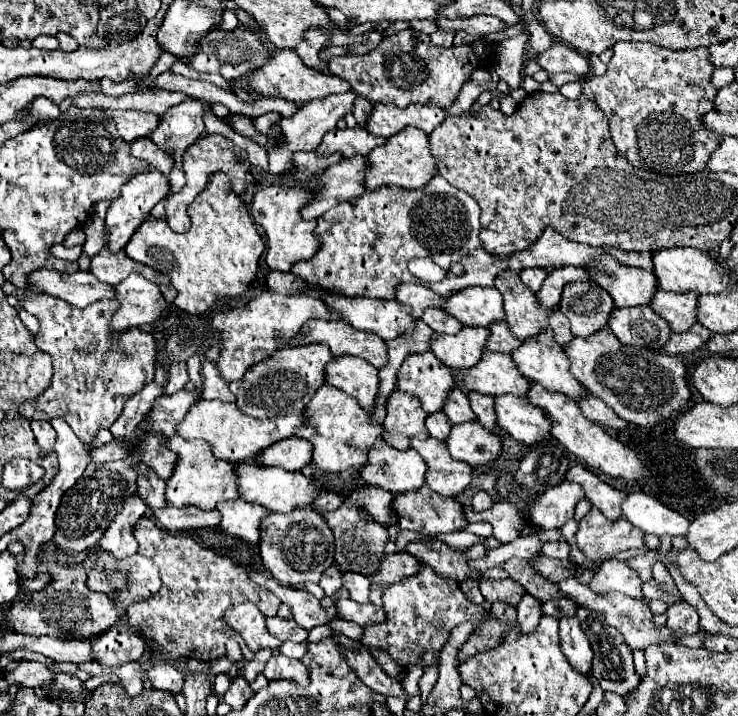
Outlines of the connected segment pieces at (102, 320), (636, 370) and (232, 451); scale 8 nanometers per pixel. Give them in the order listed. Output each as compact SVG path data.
M30 293L24 299L22 307L30 315L38 317L38 321L40 321L40 329L34 337L34 343L38 349L46 351L52 357L54 377L52 377L50 387L42 395L28 399L26 403L20 403L18 413L22 417L26 417L28 421L36 421L36 419L50 421L54 417L60 417L72 427L72 431L78 435L78 439L82 443L90 443L100 429L108 429L120 417L124 403L154 379L154 371L156 371L156 367L154 367L154 361L156 361L154 337L152 337L152 333L132 327L132 329L122 331L120 339L112 339L112 335L116 333L112 329L112 317L120 309L120 303L116 299L96 301L96 305L78 309L78 307L74 307L58 297L52 297L48 293Z
M600 329L600 333L592 337L576 337L564 351L576 381L632 425L654 427L662 419L678 415L692 397L686 381L686 367L678 357L622 345L608 329Z
M202 399L200 403L192 405L190 411L186 413L184 421L178 425L178 435L184 439L204 439L212 445L214 455L220 459L228 461L246 461L250 457L256 457L260 451L266 447L274 445L280 439L286 439L294 435L294 431L302 425L306 425L308 413L296 411L284 417L274 417L274 419L254 419L246 413L240 411L236 403L222 403L222 401L206 401Z

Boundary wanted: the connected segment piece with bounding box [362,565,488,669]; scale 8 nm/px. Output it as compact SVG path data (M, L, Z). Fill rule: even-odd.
M424 565L424 571L420 571L416 577L390 585L384 591L382 599L388 619L380 625L363 626L362 641L386 649L402 669L410 669L416 663L422 667L438 665L440 651L448 641L452 627L470 621L474 629L480 629L484 619L488 617L482 607L472 605L464 597L458 581L448 581L438 573L432 573L432 567L428 565Z

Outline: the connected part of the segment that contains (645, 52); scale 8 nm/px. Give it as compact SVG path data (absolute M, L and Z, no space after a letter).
M620 41L606 73L584 79L582 95L604 109L614 145L630 165L664 175L698 173L722 141L700 121L704 113L714 111L718 89L710 81L712 71L706 47L672 51L654 43Z

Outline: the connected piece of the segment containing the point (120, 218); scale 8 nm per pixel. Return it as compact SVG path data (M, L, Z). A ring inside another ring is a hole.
M150 169L148 173L138 173L136 177L132 177L132 181L128 181L122 187L120 197L110 205L108 215L106 215L106 227L108 227L108 247L112 249L112 253L120 251L126 247L126 243L130 241L130 237L134 235L134 231L140 227L140 223L144 221L144 217L148 217L150 209L164 199L170 193L170 181L160 175L156 169Z

